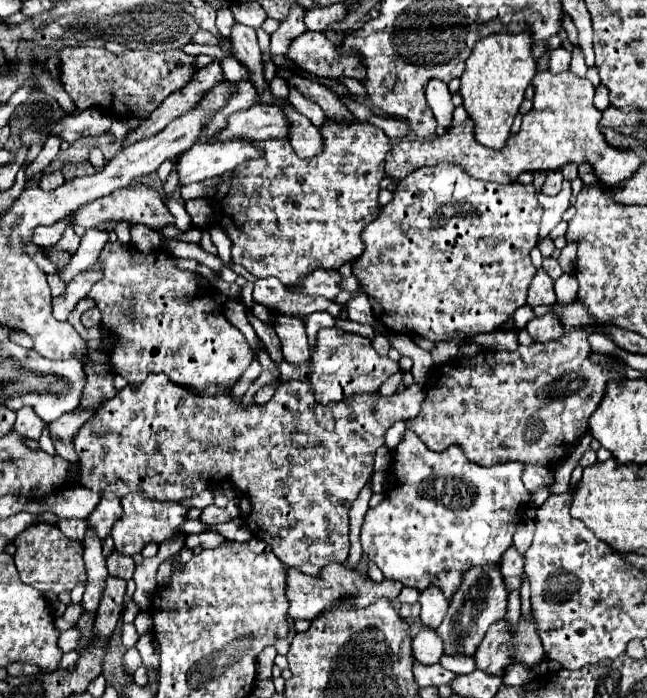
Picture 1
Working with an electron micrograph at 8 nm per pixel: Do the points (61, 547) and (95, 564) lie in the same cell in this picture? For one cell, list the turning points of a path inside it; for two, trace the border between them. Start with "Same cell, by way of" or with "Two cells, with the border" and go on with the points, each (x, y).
Two cells, with the border (82, 546), (83, 561), (85, 564), (85, 571), (87, 576), (85, 585)

